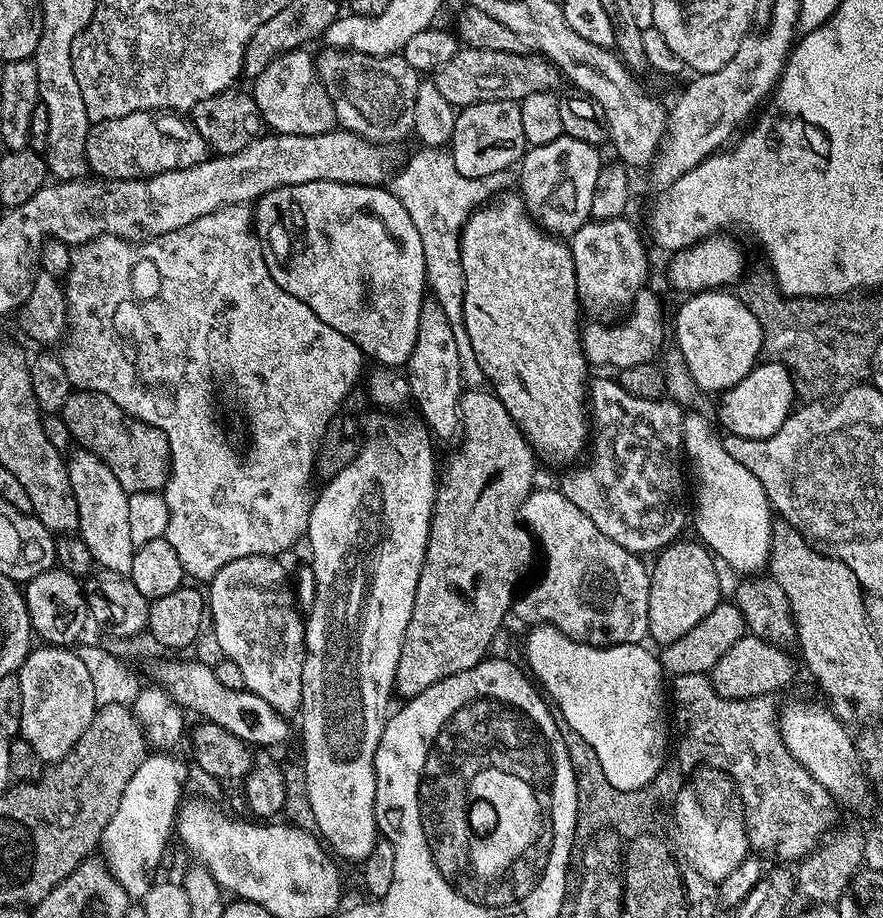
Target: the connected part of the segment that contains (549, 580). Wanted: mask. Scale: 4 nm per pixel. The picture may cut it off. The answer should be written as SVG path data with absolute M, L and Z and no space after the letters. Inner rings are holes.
M537 487L522 502L520 507L520 519L529 533L544 547L544 556L548 559L548 569L544 572L544 577L525 594L521 595L514 604L514 616L528 626L547 626L557 628L564 636L568 636L571 640L577 640L581 644L591 646L609 646L612 644L638 644L648 636L648 611L650 610L650 582L652 581L649 569L644 568L644 564L639 555L630 550L626 550L622 546L618 546L618 542L610 542L610 538L606 538L606 534L602 534L602 530L598 530L598 526L594 526L594 522L590 522L590 518L586 518L586 514L582 514L582 510L578 510L578 506L574 506L574 502L570 502L570 498L566 498L563 491L556 490L551 492L548 488Z

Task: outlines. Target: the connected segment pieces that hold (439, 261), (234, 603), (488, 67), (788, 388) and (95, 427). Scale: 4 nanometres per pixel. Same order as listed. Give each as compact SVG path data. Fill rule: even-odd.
M335 128L329 132L329 179L343 184L384 186L402 202L418 228L424 251L424 275L430 292L436 295L452 323L451 335L463 337L464 330L464 271L460 261L460 233L465 221L477 206L487 203L500 183L499 176L488 175L468 179L454 167L436 169L430 155L412 157L408 166L392 171L389 145L380 148L369 139L347 129ZM354 164L354 168L352 168Z
M247 556L238 558L211 580L206 592L206 608L210 613L210 624L216 627L216 644L227 659L237 663L242 670L244 688L258 694L281 716L292 718L300 711L302 702L302 666L304 665L305 617L296 609L296 596L288 581L283 559L270 556Z
M461 47L456 56L435 73L435 91L457 109L483 100L524 100L530 94L559 89L561 69L543 55L523 56L523 51L499 52Z
M783 360L770 361L774 362L761 361L735 387L721 393L717 421L729 435L765 440L773 437L792 414L795 379Z
M73 391L64 403L63 416L73 438L110 466L114 478L118 478L125 492L160 492L168 483L172 463L172 447L168 444L168 437L154 425L124 412L114 398L101 392Z

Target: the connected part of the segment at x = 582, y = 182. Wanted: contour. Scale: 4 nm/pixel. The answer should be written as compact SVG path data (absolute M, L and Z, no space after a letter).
M566 135L559 136L554 142L546 142L546 146L529 147L525 151L524 159L518 165L518 192L525 209L534 214L535 223L543 226L549 237L572 238L588 223L592 215L595 183L602 167L600 152L597 145L578 142L578 138Z

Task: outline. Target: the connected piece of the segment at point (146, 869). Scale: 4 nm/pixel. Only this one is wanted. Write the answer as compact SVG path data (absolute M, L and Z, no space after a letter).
M145 755L138 770L134 770L134 778L130 778L126 785L126 794L122 794L122 802L118 802L118 810L114 810L98 845L108 873L132 898L142 898L152 889L157 879L156 871L168 848L168 839L174 836L174 825L182 803L180 787L184 784L184 772L175 755L162 755L166 756Z

